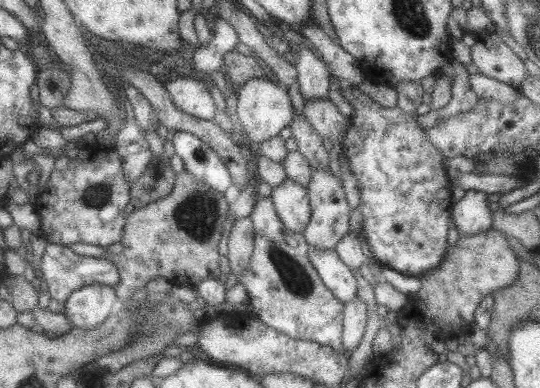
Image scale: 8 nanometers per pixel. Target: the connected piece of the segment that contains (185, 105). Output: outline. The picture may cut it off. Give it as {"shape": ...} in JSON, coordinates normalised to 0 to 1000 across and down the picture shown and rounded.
{"shape":[[[331,198],[307,214],[306,229],[322,273],[337,289],[370,309],[394,309],[400,276],[378,211]]]}

